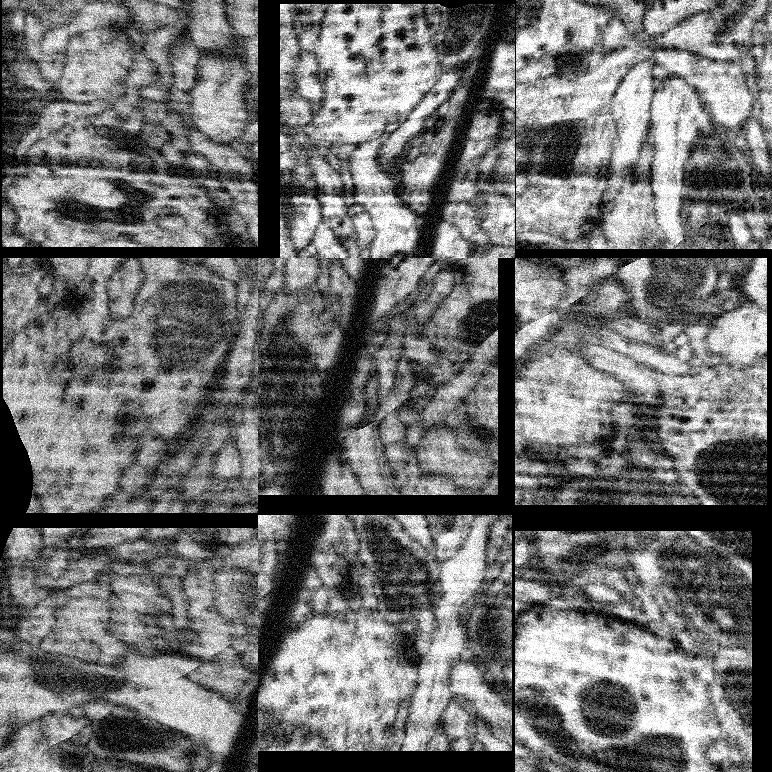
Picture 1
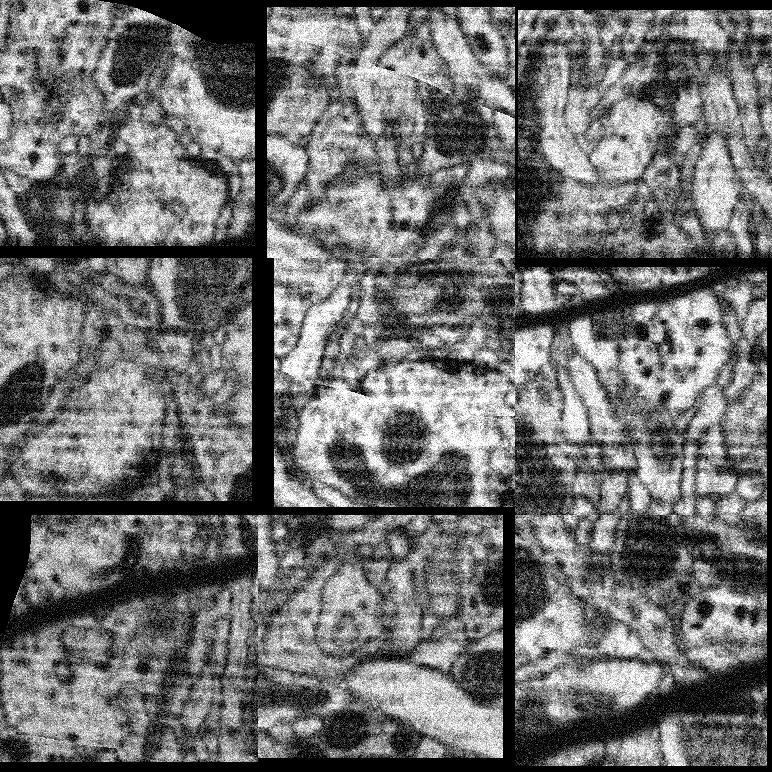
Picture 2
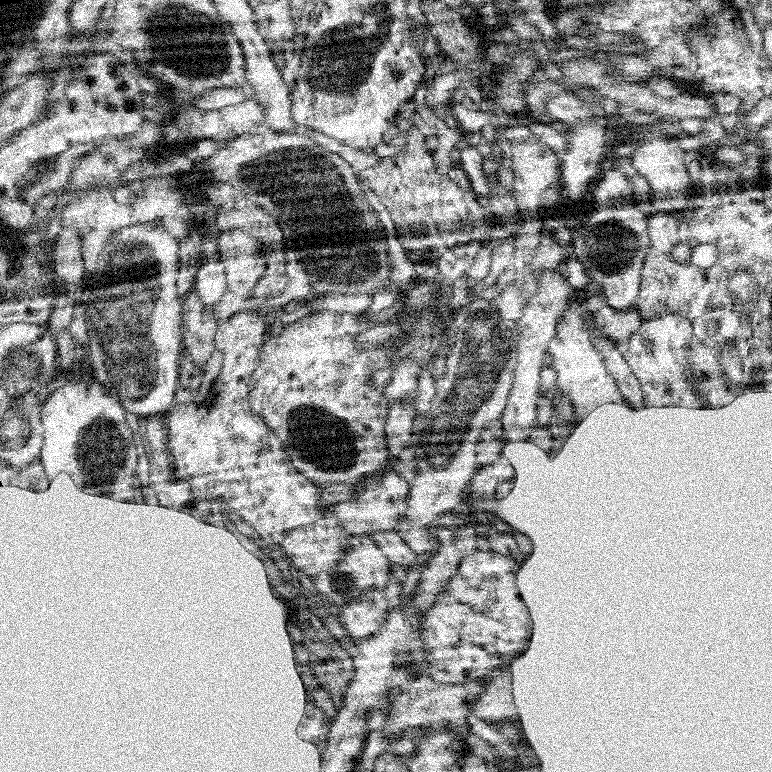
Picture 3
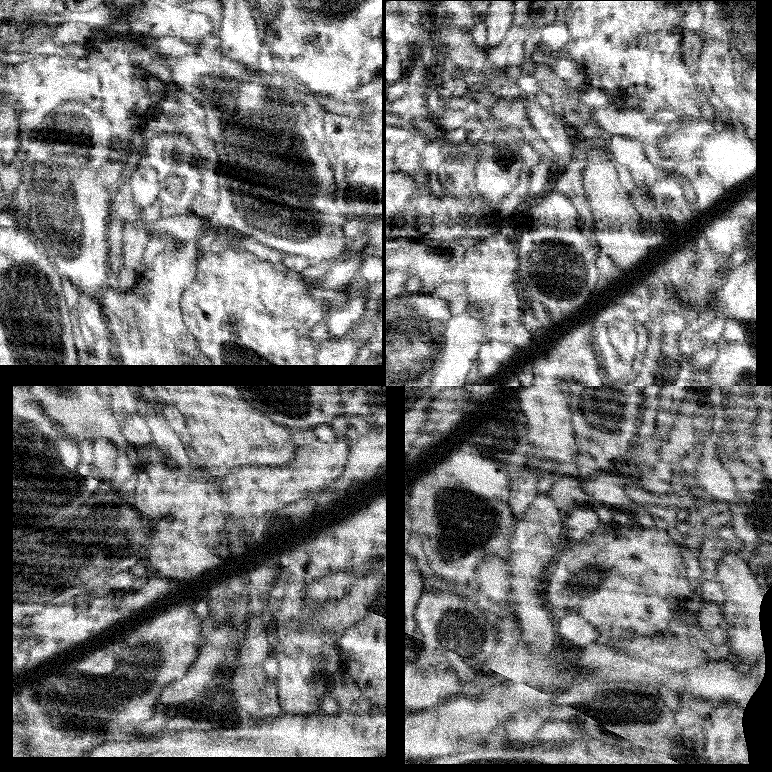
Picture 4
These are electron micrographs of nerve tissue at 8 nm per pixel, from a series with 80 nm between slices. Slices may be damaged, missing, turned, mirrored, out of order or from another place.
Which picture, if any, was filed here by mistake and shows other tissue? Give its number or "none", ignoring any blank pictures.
none

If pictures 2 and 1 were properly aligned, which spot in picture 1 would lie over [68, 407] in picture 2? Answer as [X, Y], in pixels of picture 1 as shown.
[493, 360]

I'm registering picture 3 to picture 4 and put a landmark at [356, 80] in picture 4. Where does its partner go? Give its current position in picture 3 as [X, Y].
[380, 126]

